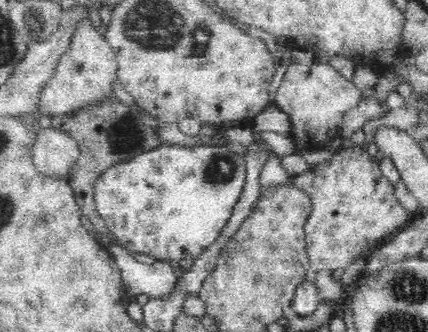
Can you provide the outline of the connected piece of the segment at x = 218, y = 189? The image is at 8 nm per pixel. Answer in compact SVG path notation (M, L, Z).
M204 143L194 144L191 147L184 146L170 146L170 145L158 145L156 148L136 156L134 160L130 162L122 162L122 164L114 164L112 168L104 170L94 186L94 198L96 208L114 234L114 237L118 239L118 244L128 250L131 255L135 252L142 254L148 254L152 258L158 261L179 261L182 258L192 258L196 260L200 256L200 253L208 246L212 246L215 240L222 234L224 226L227 225L229 218L232 216L235 204L240 200L243 186L245 183L245 162L243 156L238 152L228 147L220 147L214 144L205 145Z

